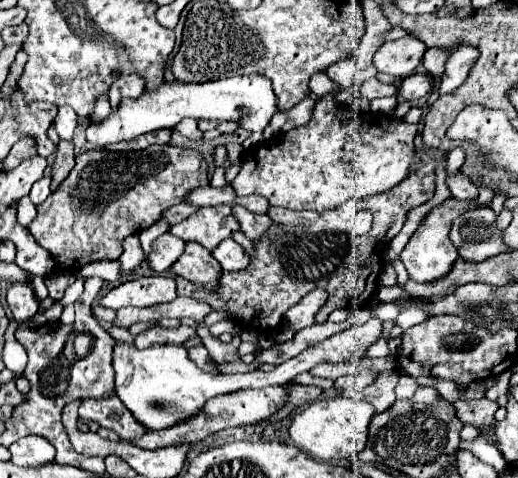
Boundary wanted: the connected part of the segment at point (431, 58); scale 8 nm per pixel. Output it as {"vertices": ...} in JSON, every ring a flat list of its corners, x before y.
{"vertices":[[427,49,425,55,423,55,423,67,425,71,435,77,435,91,439,91,439,85,441,85,441,77,443,77,443,71,445,71,445,61,447,61,447,53,443,49]]}

